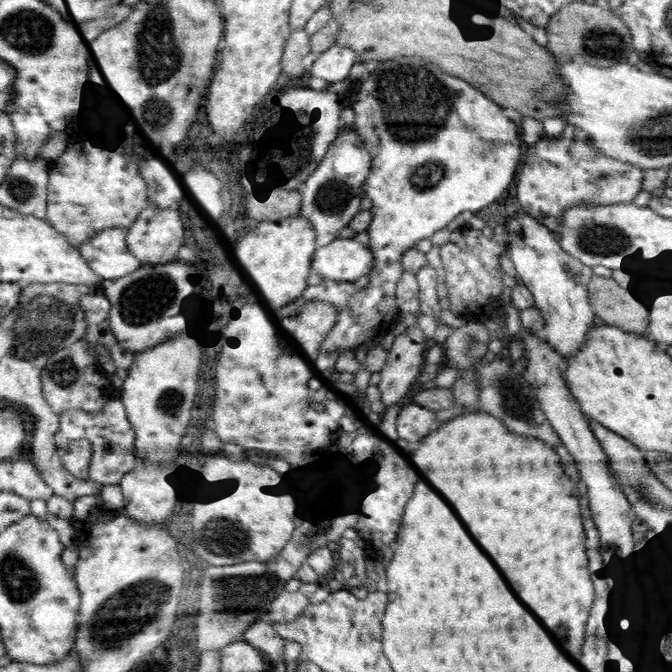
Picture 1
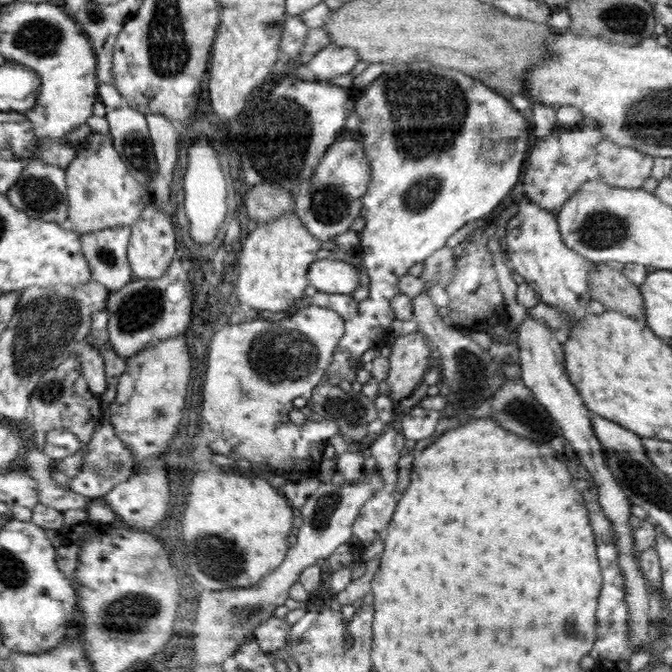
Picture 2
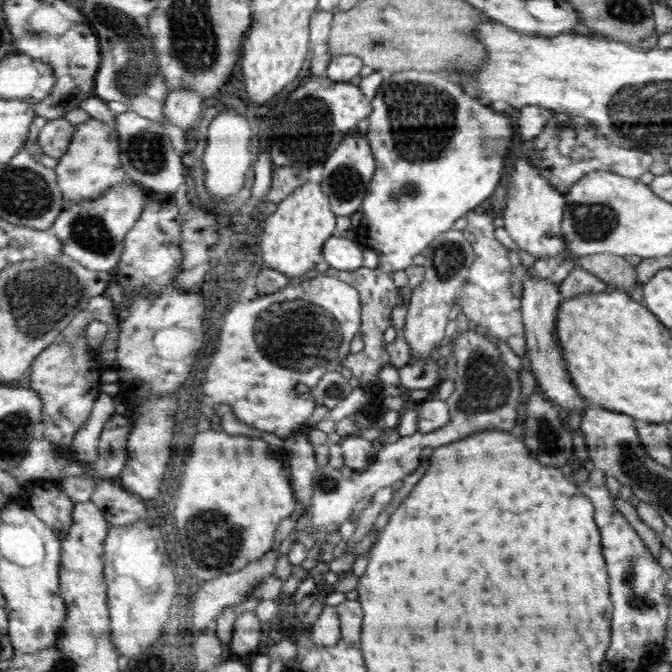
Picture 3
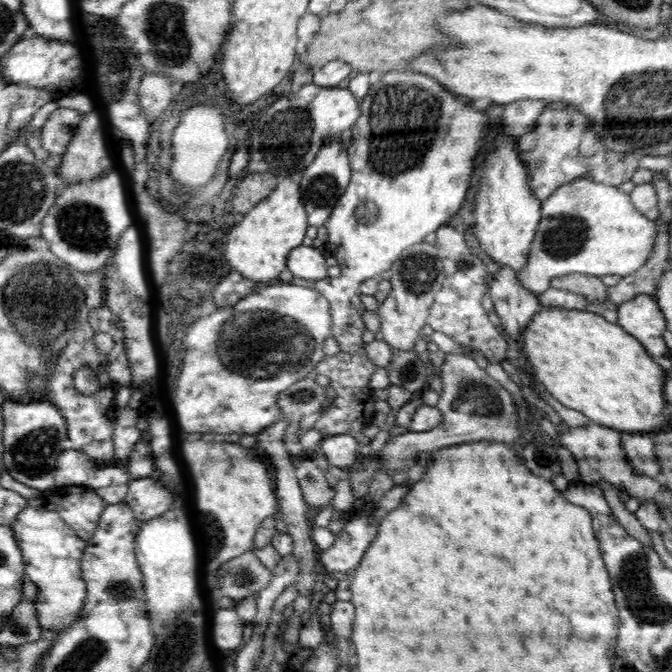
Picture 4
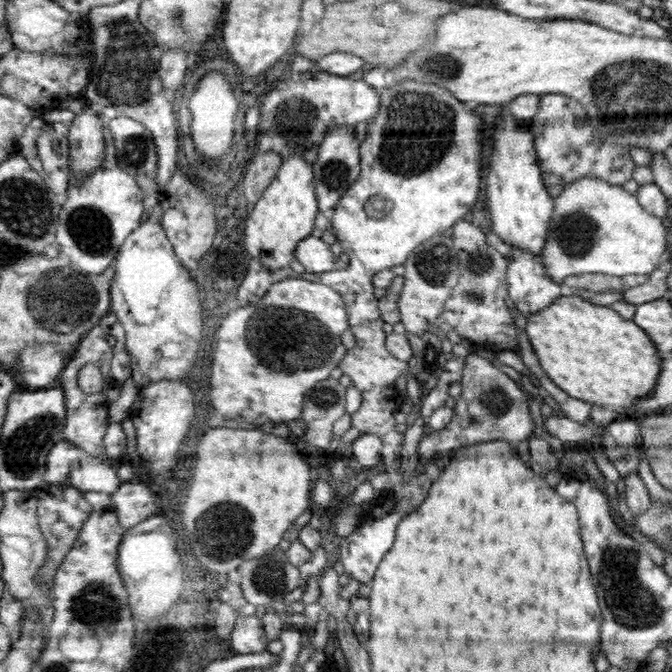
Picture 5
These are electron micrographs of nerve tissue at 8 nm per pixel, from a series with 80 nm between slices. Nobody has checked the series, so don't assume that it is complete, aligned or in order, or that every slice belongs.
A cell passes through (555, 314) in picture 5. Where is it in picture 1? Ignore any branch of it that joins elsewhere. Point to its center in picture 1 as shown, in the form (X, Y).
(623, 381)

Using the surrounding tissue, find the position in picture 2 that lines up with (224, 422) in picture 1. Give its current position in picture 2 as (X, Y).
(216, 438)

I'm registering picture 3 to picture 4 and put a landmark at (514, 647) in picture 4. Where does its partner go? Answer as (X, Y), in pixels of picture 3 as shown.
(509, 640)

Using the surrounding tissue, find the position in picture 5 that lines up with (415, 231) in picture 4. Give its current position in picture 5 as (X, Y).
(432, 226)

